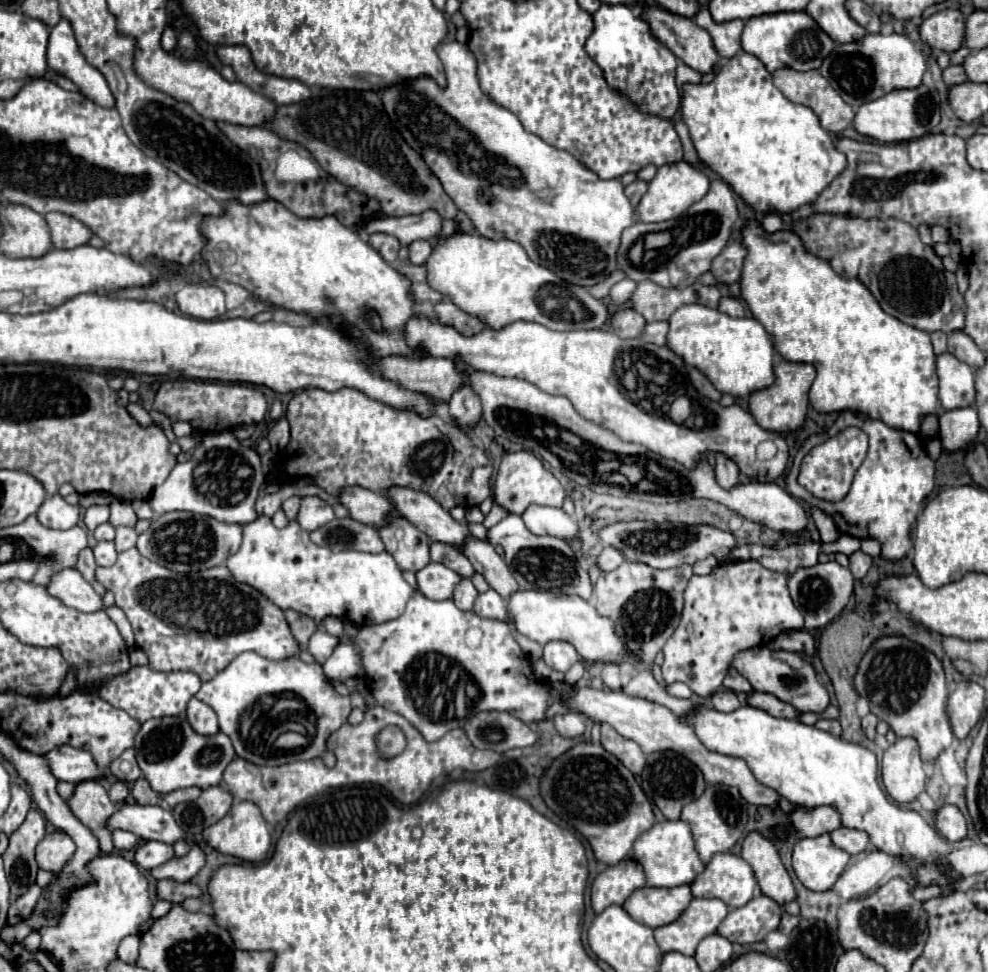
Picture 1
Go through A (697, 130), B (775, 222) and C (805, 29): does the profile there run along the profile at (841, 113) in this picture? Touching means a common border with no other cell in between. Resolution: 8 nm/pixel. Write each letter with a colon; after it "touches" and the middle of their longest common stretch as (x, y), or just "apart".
A: touches (802, 105)
B: apart
C: touches (795, 69)

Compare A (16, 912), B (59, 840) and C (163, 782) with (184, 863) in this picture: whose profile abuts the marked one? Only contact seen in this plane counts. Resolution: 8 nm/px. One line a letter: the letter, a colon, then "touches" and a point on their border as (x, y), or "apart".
A: apart
B: apart
C: apart

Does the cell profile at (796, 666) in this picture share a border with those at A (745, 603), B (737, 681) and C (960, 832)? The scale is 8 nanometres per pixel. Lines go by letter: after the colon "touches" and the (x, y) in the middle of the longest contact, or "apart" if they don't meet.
A: touches (746, 649)
B: touches (744, 677)
C: apart

